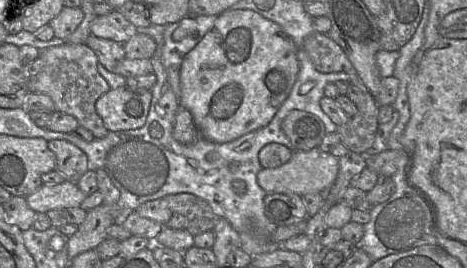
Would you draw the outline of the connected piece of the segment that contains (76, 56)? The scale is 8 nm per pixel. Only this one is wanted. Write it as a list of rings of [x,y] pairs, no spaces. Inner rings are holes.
[[[65,43],[60,46],[40,50],[39,57],[43,58],[43,67],[35,76],[29,78],[29,92],[48,95],[53,100],[56,111],[74,116],[79,125],[91,131],[96,139],[104,138],[109,130],[105,127],[102,118],[98,115],[95,103],[98,98],[108,92],[111,87],[97,69],[99,60],[94,51],[86,44]]]

